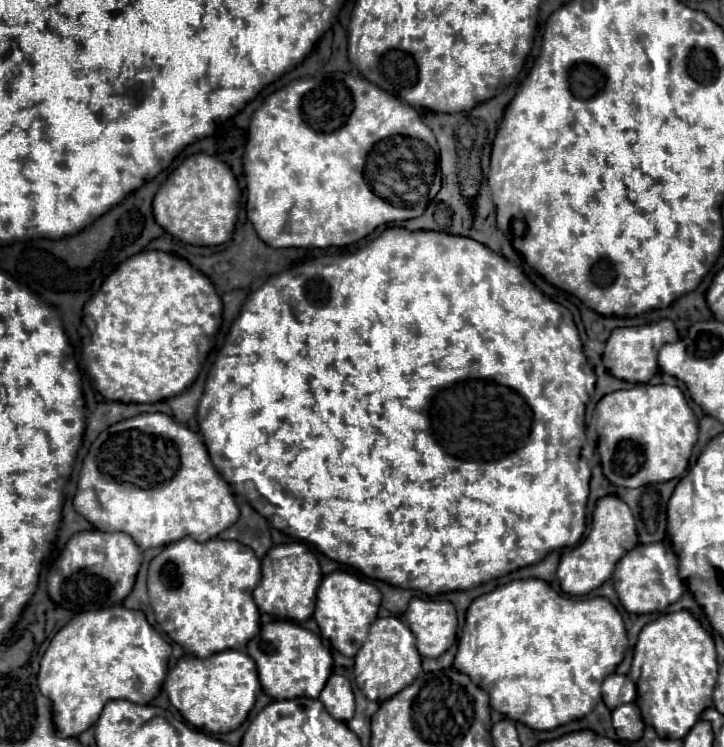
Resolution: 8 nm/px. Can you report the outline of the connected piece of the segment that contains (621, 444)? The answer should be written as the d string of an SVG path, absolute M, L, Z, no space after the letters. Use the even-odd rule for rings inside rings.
M646 383L626 391L614 391L598 401L596 415L602 469L618 487L642 487L682 477L682 471L686 473L688 459L690 465L694 464L706 446L697 441L694 447L696 437L700 437L700 420L696 421L684 393L672 385Z

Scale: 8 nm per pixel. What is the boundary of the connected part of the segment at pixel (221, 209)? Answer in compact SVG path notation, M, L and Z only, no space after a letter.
M206 153L188 157L158 189L154 197L154 217L170 235L190 245L222 245L232 237L238 215L240 187L232 169Z

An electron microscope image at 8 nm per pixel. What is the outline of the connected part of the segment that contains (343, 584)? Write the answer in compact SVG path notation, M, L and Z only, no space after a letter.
M334 571L324 577L318 589L314 619L320 627L320 635L328 639L336 651L340 651L344 657L354 657L368 637L368 629L378 615L378 607L380 591L372 583L366 583L344 571Z

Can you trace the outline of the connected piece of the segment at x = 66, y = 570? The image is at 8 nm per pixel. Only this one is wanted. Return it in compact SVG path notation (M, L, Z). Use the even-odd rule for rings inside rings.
M82 531L76 533L56 561L56 569L48 573L50 599L72 611L94 611L120 605L132 591L136 573L142 563L142 551L126 533Z

